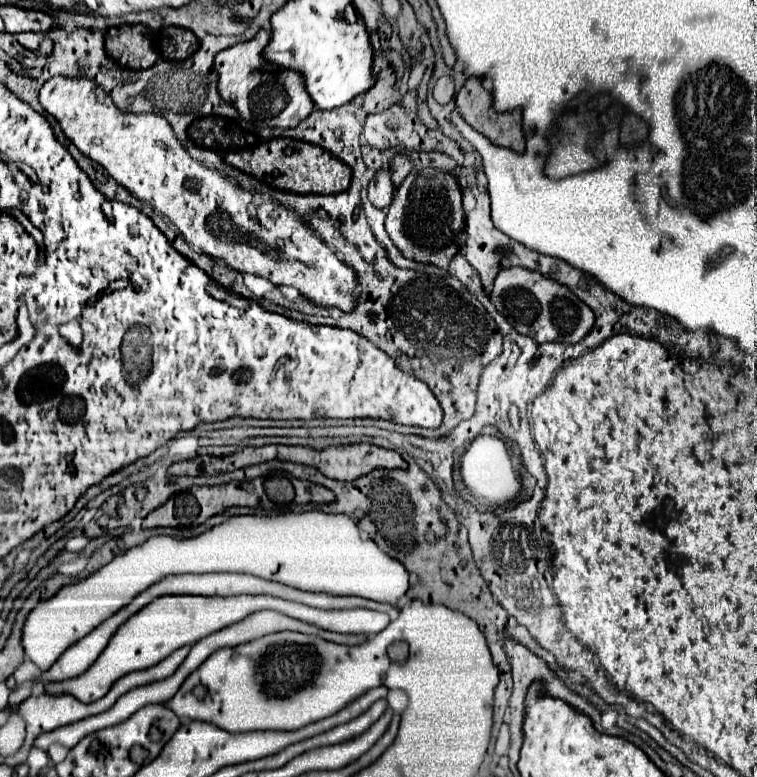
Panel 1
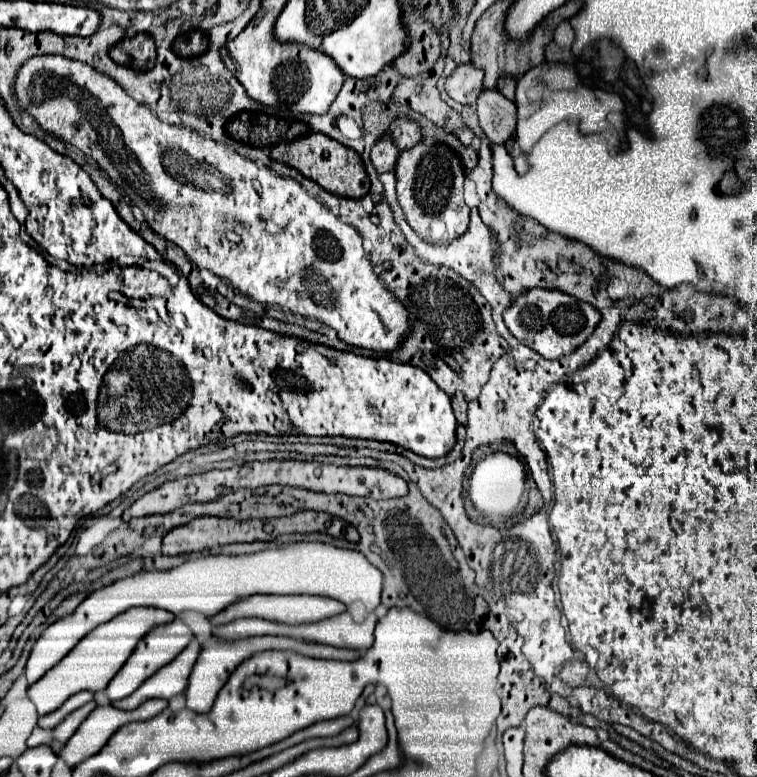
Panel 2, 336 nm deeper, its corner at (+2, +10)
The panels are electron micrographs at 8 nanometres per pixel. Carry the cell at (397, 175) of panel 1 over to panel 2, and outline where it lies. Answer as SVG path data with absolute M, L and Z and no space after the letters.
M396 118L392 124L390 124L390 132L392 132L392 138L394 138L394 144L396 148L402 152L402 150L408 150L412 146L416 146L420 140L422 140L422 134L420 134L420 124L410 120L410 118Z

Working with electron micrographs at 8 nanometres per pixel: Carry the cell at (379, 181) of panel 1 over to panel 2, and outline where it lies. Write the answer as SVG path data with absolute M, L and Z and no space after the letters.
M384 136L384 138L380 138L380 140L372 146L370 158L372 158L374 168L382 174L382 172L388 172L388 170L394 168L396 160L398 160L398 154L400 154L400 152L398 152L398 148L394 146L392 138L390 138L390 136Z

